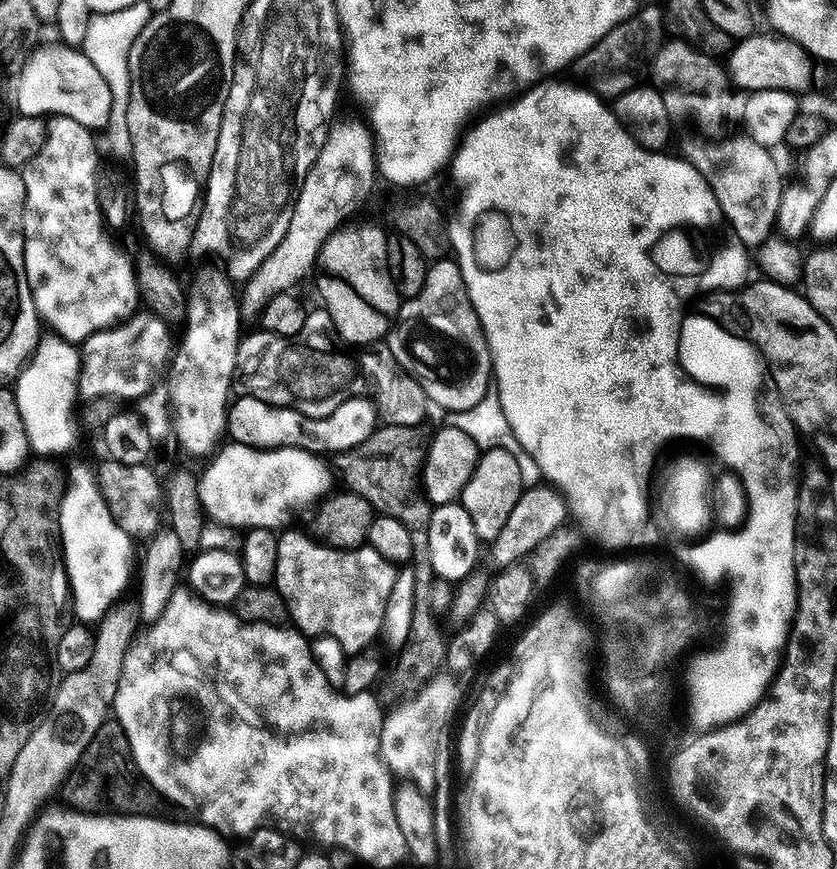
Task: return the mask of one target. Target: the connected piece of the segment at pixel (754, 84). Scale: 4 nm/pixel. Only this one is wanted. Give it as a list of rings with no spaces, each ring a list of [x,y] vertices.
[[[753,34],[739,41],[726,57],[726,71],[737,89],[745,88],[745,93],[762,90],[782,90],[801,94],[812,84],[813,57],[800,44],[787,36]]]

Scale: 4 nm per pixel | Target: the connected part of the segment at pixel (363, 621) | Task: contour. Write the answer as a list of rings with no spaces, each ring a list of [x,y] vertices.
[[[288,531],[278,536],[274,587],[288,607],[291,623],[309,638],[334,638],[349,654],[365,651],[384,627],[386,598],[390,598],[397,565],[367,546],[337,548]]]

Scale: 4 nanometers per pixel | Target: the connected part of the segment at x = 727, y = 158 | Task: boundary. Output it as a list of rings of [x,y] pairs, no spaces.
[[[747,134],[736,136],[733,140],[724,138],[719,142],[695,139],[685,142],[683,159],[699,170],[702,178],[706,178],[714,198],[718,198],[725,220],[732,227],[732,233],[745,248],[758,249],[777,227],[780,199],[786,187],[786,180],[780,177],[775,158],[768,153],[771,151],[765,145],[754,142]]]

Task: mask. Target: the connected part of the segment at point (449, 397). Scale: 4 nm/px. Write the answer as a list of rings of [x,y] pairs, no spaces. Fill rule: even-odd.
[[[445,258],[429,263],[422,290],[401,303],[398,318],[392,321],[392,326],[388,329],[386,343],[398,366],[402,366],[406,374],[413,376],[418,386],[422,386],[422,390],[428,395],[429,401],[435,407],[437,404],[438,407],[444,408],[445,413],[470,410],[470,406],[482,402],[493,383],[492,355],[488,339],[470,302],[470,294],[464,285],[460,265],[455,259]]]

